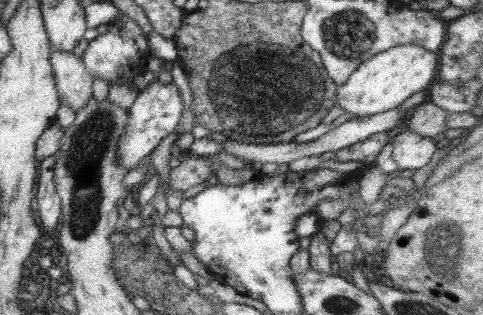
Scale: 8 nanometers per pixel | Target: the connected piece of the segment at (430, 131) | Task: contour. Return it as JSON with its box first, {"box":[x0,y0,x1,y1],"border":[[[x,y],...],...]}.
{"box":[408,100,450,140],"border":[[[429,100],[412,109],[408,131],[415,132],[420,136],[437,140],[443,137],[447,127],[450,113]]]}

